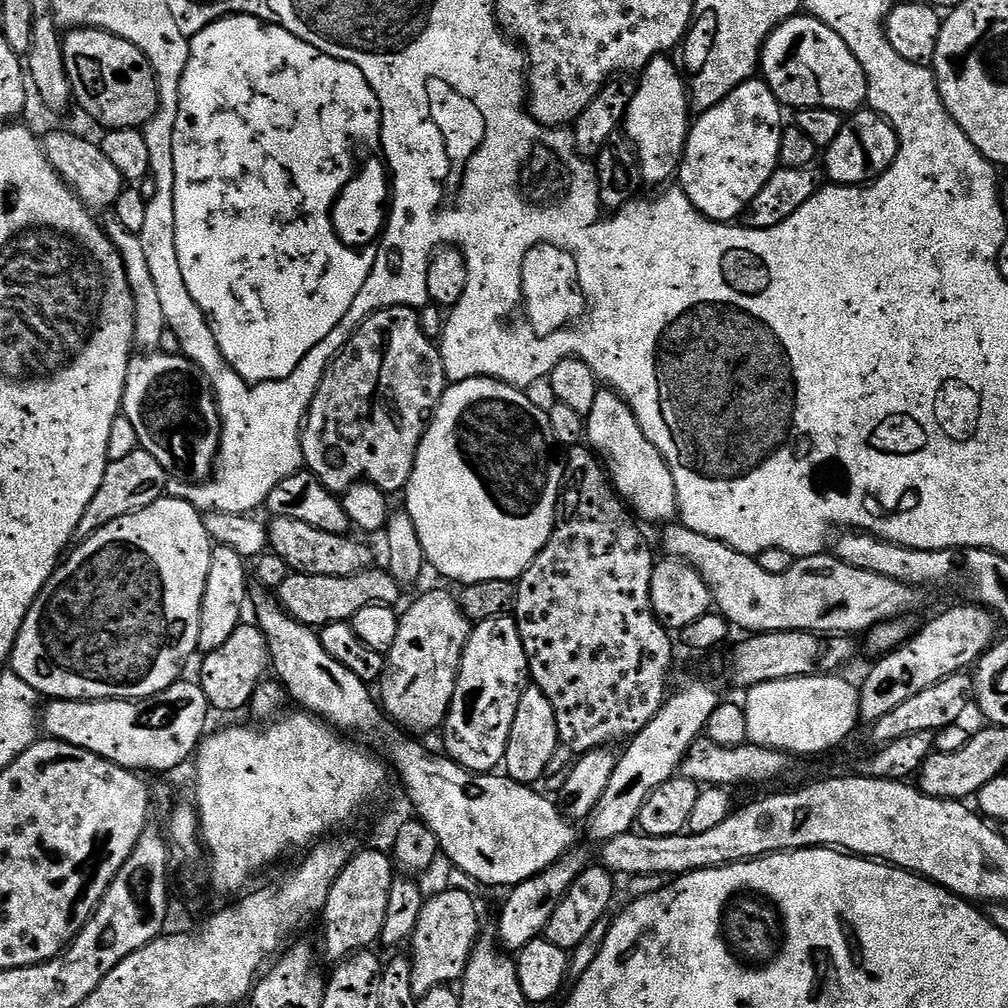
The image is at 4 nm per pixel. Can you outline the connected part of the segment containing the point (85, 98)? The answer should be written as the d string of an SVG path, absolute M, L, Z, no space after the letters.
M74 28L71 29L63 37L64 42L64 61L66 62L66 74L72 83L72 94L75 103L81 104L84 107L84 112L88 116L93 116L98 123L101 124L101 129L107 130L110 128L138 128L143 129L148 123L148 119L156 113L156 108L160 105L160 92L156 89L156 75L152 69L152 63L142 54L142 50L138 50L138 46L134 46L130 42L126 42L120 36L116 36L113 32L103 32L100 28Z

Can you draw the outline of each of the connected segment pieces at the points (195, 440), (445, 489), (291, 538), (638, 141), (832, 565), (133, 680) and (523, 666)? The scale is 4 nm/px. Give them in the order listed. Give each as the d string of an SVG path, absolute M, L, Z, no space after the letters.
M164 350L149 351L147 354L133 355L131 362L126 370L126 386L124 387L124 407L122 415L130 418L130 426L134 426L134 434L138 434L138 442L140 447L146 450L146 454L154 454L154 458L158 458L158 462L164 468L164 471L173 477L181 476L187 482L204 482L213 475L216 467L216 461L220 454L220 407L216 404L216 394L212 391L212 383L205 376L204 371L199 368L193 360L189 360L183 354L175 354L176 356L167 356Z
M485 376L449 383L445 387L444 397L436 405L436 411L428 421L428 429L418 446L414 470L410 474L406 489L406 511L414 522L414 530L418 530L418 542L422 542L424 558L431 571L433 568L434 571L441 572L446 579L457 580L457 585L491 580L519 580L530 566L530 562L534 562L536 555L546 546L546 542L552 537L553 528L556 527L556 504L560 500L560 484L564 480L565 461L554 438L554 430L550 430L547 411L543 407L540 409L528 395L527 391L515 388L513 384L503 384L501 380L491 380Z
M275 518L271 523L267 525L271 551L281 556L292 572L349 576L373 567L371 550L362 541L352 540L351 535L330 534L314 526L306 526L306 522L294 522L294 518Z
M667 55L656 56L639 73L636 93L628 107L622 128L636 146L643 183L664 186L677 175L684 157L690 127L690 97L686 77Z
M668 522L663 525L664 533L660 536L660 544L673 560L685 560L706 582L712 595L713 605L720 615L727 618L729 625L745 628L745 633L785 632L786 630L802 630L803 632L827 632L829 634L867 633L875 624L884 624L887 620L903 617L904 612L916 608L920 604L921 589L911 588L909 584L894 582L894 578L882 578L882 574L870 574L870 570L854 570L854 566L846 566L834 554L799 557L786 570L786 574L766 574L762 566L758 566L755 556L747 556L714 538L706 538L694 530L685 528L679 522Z
M168 494L134 514L114 518L114 522L102 526L102 530L95 532L90 539L79 541L67 553L66 559L57 567L54 575L46 582L46 586L40 591L38 598L30 606L30 610L22 622L22 630L18 634L16 645L10 657L11 671L16 672L18 678L28 683L44 698L57 700L145 700L151 696L157 696L159 692L166 690L171 684L175 684L181 679L180 671L183 670L184 663L192 655L197 655L202 594L206 590L206 574L210 574L210 554L213 547L210 534L204 525L204 516L200 509L193 506L187 498L175 500L171 494Z
M515 615L479 621L468 635L460 659L460 673L454 686L454 698L448 707L448 717L442 725L443 751L446 755L471 772L495 773L504 763L506 746L510 738L510 726L514 726L514 714L518 714L520 699L529 684L528 655L518 634Z

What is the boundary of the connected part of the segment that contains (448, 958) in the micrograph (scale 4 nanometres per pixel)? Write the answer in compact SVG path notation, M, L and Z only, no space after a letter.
M445 887L443 891L425 899L422 914L418 914L418 926L414 926L410 941L412 985L417 998L430 990L452 986L464 979L472 947L482 932L473 893L450 887Z

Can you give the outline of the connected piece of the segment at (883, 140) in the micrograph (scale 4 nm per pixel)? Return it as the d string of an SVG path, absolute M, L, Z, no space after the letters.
M861 110L845 119L842 130L838 130L838 138L823 149L822 164L824 160L824 168L833 185L863 186L875 182L890 167L899 149L895 128L877 112Z

